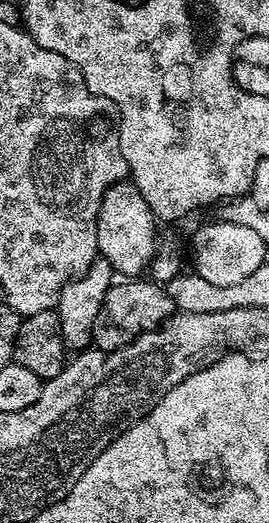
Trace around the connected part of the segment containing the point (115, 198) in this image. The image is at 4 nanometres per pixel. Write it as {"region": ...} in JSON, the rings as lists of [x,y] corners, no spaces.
{"region":[[[117,180],[99,195],[94,210],[96,248],[101,259],[109,262],[113,271],[120,276],[139,275],[140,269],[147,267],[152,251],[156,247],[158,219],[152,213],[142,192],[130,180]]]}

